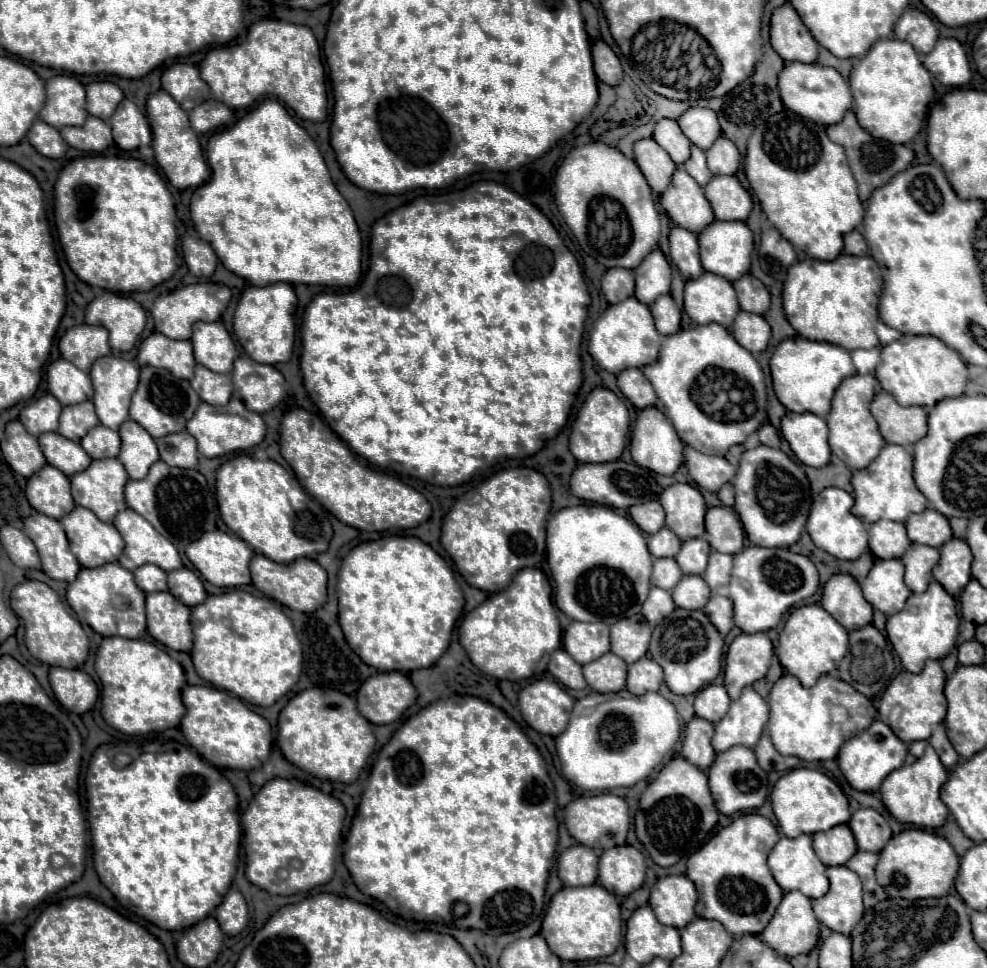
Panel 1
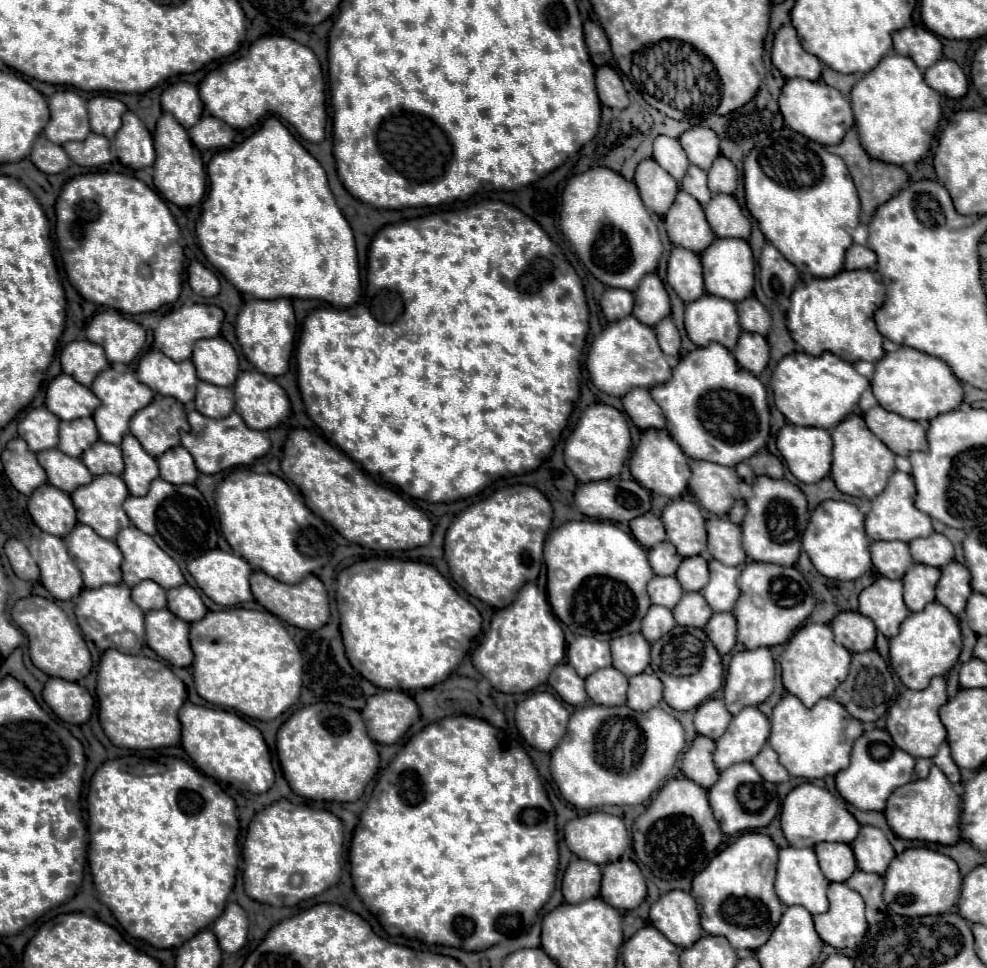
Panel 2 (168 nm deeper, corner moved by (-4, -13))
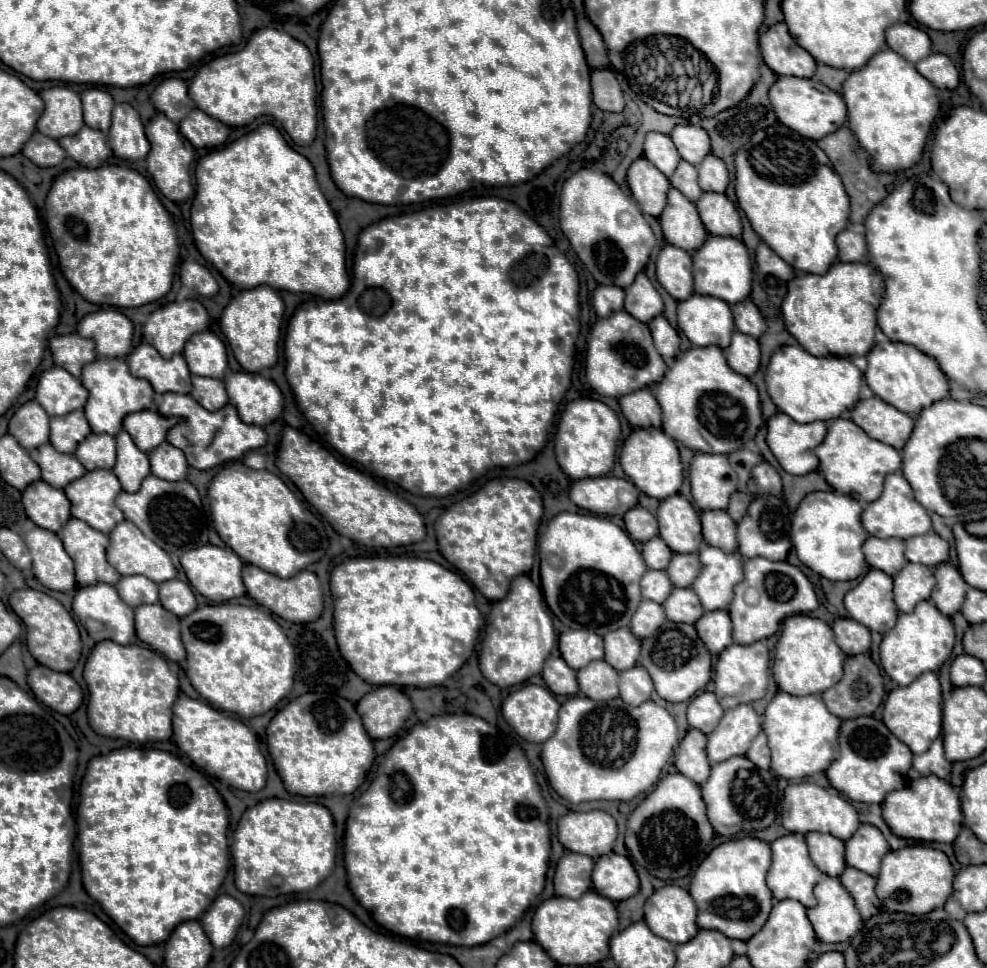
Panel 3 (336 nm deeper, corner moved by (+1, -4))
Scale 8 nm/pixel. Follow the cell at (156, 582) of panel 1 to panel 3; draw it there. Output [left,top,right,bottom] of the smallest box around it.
[116,576,158,608]

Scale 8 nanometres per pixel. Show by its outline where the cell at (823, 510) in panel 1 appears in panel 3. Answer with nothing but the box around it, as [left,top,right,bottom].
[792,492,868,580]

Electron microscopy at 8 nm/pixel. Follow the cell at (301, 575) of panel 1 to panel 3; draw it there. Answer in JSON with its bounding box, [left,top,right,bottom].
[242,564,322,624]

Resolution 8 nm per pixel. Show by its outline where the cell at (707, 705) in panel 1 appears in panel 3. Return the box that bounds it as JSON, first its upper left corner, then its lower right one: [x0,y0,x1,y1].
[688,692,724,734]

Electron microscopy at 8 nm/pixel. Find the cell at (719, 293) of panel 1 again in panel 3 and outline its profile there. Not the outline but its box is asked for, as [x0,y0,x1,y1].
[678,294,734,348]

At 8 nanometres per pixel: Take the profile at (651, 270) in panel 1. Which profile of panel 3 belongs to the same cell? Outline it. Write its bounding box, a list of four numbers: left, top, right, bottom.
[624,272,664,324]

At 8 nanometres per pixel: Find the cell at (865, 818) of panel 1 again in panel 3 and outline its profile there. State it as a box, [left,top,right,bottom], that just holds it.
[846,824,890,876]

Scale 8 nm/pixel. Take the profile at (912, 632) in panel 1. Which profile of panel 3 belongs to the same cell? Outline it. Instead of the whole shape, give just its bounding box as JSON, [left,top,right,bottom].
[880,600,954,686]

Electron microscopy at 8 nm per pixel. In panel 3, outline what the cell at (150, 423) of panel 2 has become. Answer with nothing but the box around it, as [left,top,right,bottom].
[124,408,184,452]

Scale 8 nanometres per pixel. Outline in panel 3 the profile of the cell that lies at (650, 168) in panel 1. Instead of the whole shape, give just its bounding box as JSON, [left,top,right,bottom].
[628,156,670,216]

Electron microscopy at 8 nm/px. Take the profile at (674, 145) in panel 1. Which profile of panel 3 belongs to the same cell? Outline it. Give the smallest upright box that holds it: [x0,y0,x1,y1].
[644,132,680,178]

